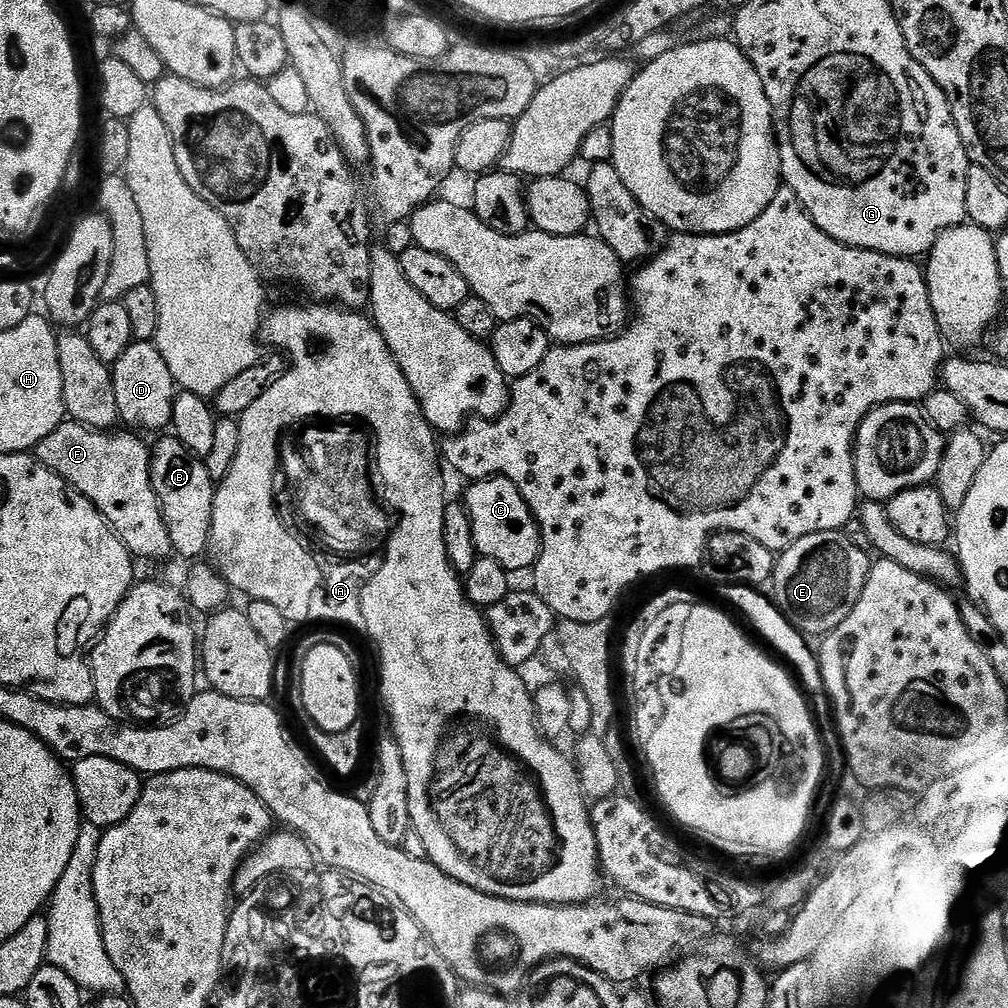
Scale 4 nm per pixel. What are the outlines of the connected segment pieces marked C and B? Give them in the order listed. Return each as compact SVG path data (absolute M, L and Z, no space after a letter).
M487 476L485 480L473 480L467 486L468 493L462 497L462 503L468 511L477 553L495 560L509 574L523 568L531 569L540 556L542 529L530 506L526 506L526 498L522 498L518 486L505 476Z
M161 435L161 440L156 445L153 443L150 448L152 485L160 499L160 509L168 527L173 553L177 557L185 556L188 562L192 562L203 557L208 551L216 488L208 473L207 463L190 450L186 450L186 446L182 446L182 442L177 440L175 435L164 435Z

